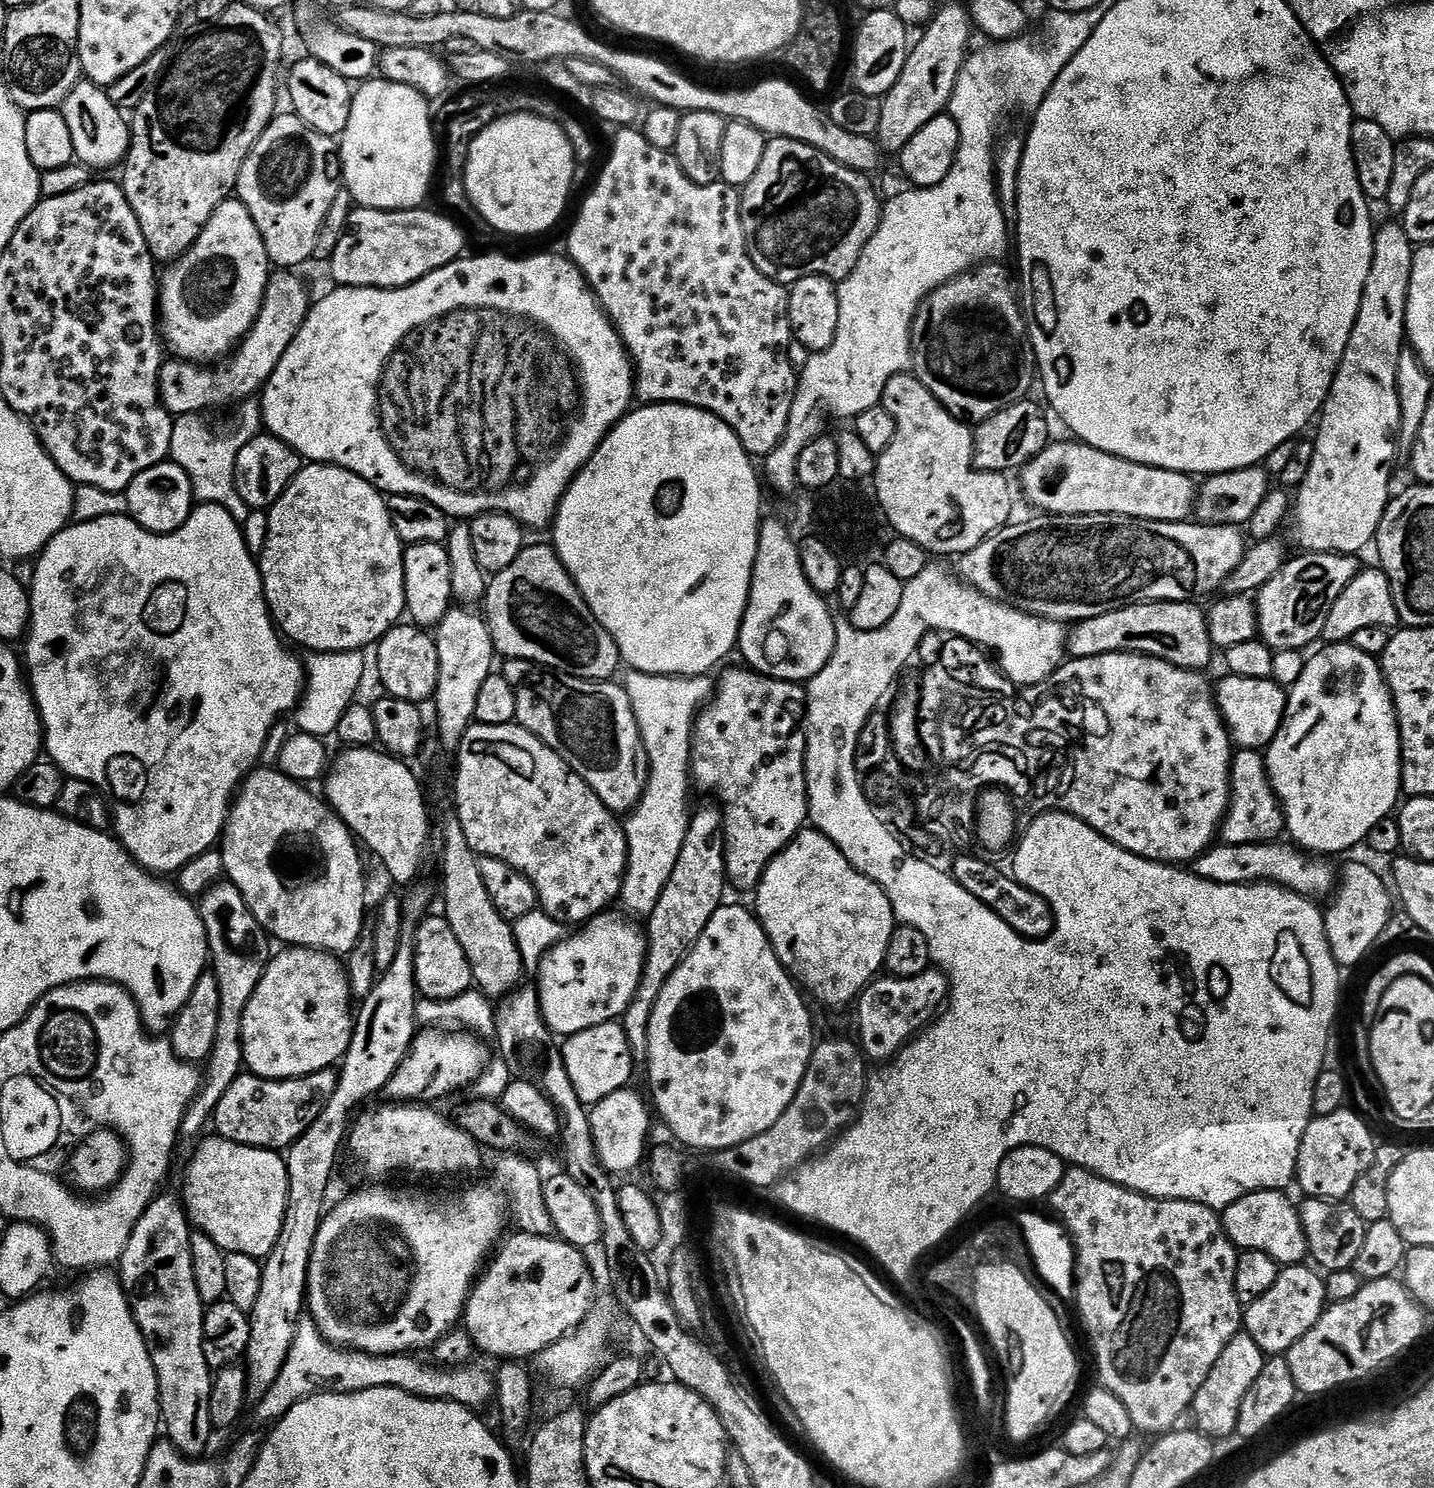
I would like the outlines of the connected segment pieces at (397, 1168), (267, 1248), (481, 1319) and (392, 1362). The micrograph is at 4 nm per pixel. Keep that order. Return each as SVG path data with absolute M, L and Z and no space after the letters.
M404 1102L399 1106L388 1106L392 1108L380 1108L377 1112L368 1112L364 1117L361 1115L359 1119L355 1121L351 1125L350 1135L346 1140L346 1148L347 1151L352 1151L352 1156L356 1159L356 1164L361 1168L362 1171L365 1172L366 1175L369 1176L369 1181L372 1182L384 1182L387 1176L396 1176L399 1172L409 1172L412 1176L440 1176L443 1172L476 1172L480 1168L480 1152L482 1153L481 1145L476 1143L476 1139L470 1134L466 1134L462 1131L459 1126L459 1123L447 1120L446 1117L443 1116L440 1112L435 1112L435 1107L432 1106L413 1106L411 1103Z
M219 1134L201 1139L200 1149L192 1156L184 1172L184 1196L182 1203L188 1219L203 1235L209 1236L225 1253L237 1252L257 1258L271 1255L284 1232L284 1220L288 1216L288 1162L279 1151L271 1148L251 1148L225 1140Z
M509 1235L499 1245L494 1259L473 1287L462 1317L463 1327L471 1336L475 1351L493 1356L496 1362L524 1362L529 1359L527 1356L539 1357L540 1353L557 1344L563 1336L572 1335L593 1311L592 1303L596 1300L596 1280L584 1257L587 1255L581 1249L553 1235L515 1235Z
M311 1318L301 1319L300 1329L296 1331L294 1346L290 1348L290 1354L282 1368L282 1374L277 1378L272 1389L259 1399L260 1406L256 1410L256 1416L262 1423L271 1425L281 1420L294 1405L308 1396L317 1396L319 1392L337 1392L338 1394L350 1394L362 1390L374 1390L375 1388L397 1388L403 1392L413 1392L415 1396L421 1396L424 1400L453 1400L462 1406L473 1410L480 1410L483 1404L493 1403L494 1380L480 1368L473 1366L461 1366L458 1368L443 1368L431 1366L424 1368L424 1364L412 1354L398 1356L371 1356L365 1352L353 1352L347 1348L337 1348L331 1344L320 1332L315 1320Z

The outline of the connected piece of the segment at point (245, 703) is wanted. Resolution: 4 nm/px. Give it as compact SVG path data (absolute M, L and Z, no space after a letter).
M197 503L188 521L178 531L167 534L146 530L131 515L104 516L63 528L35 561L36 573L30 583L32 618L26 634L26 672L36 707L40 710L40 723L44 725L43 747L47 759L65 777L81 780L96 790L101 788L124 803L116 808L115 835L132 859L153 874L179 873L192 860L211 853L221 843L233 803L244 782L261 763L260 755L268 744L272 727L287 712L297 711L306 691L305 661L291 652L293 649L282 639L272 619L260 565L244 541L243 530L242 524L227 509L216 504Z

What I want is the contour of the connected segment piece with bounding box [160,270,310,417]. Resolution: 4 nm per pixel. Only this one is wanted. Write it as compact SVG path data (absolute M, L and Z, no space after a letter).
M276 270L269 275L264 305L251 331L223 362L215 366L193 364L172 358L160 371L160 398L173 417L203 413L203 408L220 408L223 404L235 405L255 397L274 374L282 354L296 340L300 327L308 320L310 299L308 288L292 270Z

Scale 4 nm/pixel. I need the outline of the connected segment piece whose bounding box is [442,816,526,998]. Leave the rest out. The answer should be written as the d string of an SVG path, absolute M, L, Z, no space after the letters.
M450 816L444 824L444 910L445 920L466 951L475 985L490 998L504 998L521 985L524 953L511 921L498 910L482 878L478 854L462 830L461 822Z

